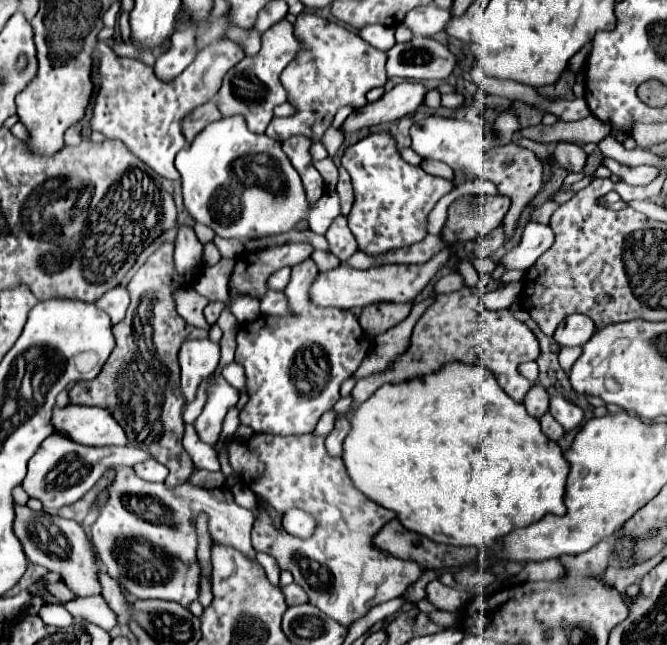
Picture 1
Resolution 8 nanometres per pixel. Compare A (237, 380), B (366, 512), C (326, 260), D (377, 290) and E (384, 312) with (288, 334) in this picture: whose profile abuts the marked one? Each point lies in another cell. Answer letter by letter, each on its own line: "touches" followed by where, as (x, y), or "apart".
A: touches (244, 373)
B: touches (283, 435)
C: touches (315, 263)
D: touches (317, 305)
E: touches (363, 329)

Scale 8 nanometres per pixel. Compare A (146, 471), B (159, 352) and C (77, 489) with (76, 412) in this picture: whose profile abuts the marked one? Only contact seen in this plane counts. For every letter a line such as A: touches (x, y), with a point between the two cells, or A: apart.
A: apart
B: touches (111, 416)
C: touches (96, 446)

